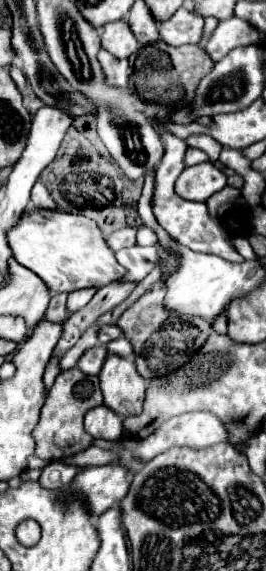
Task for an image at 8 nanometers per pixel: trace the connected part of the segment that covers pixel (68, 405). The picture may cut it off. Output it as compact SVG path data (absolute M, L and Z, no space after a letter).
M69 368L59 372L43 408L39 424L33 430L35 438L35 456L45 462L57 462L61 458L71 458L77 452L87 450L93 444L93 438L83 430L83 416L87 410L101 406L103 396L99 390L99 378L83 374L79 368Z

